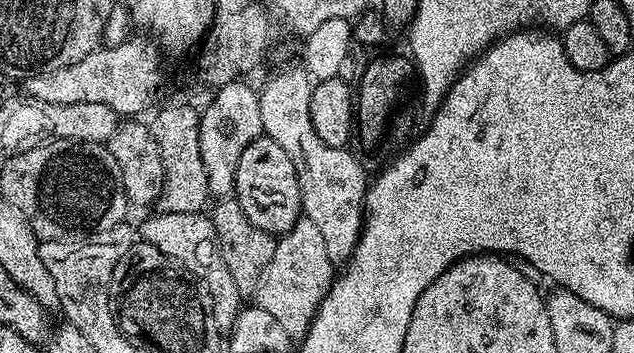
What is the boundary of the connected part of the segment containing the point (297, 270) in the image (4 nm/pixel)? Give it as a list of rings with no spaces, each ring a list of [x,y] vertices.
[[[300,217],[292,225],[291,230],[278,236],[273,261],[269,263],[259,282],[257,305],[261,309],[265,309],[265,313],[270,313],[273,321],[277,321],[277,325],[281,325],[281,329],[285,329],[285,333],[289,333],[292,337],[302,337],[310,329],[317,309],[331,287],[333,282],[331,270],[333,270],[333,264],[329,257],[329,249],[325,249],[325,240],[317,230],[317,225],[313,225],[313,221],[309,221],[306,217]]]

